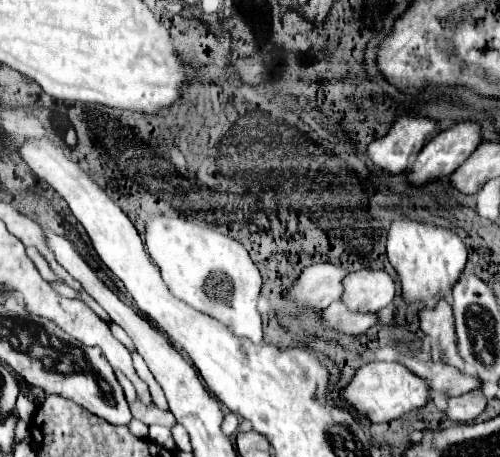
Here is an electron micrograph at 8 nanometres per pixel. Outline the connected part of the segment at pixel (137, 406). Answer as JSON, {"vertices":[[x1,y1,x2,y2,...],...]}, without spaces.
{"vertices":[[135,398,133,402,129,402,129,408,131,408,135,418,139,418,141,422,145,422,149,426,151,424,161,424,167,428,175,426,175,416,167,410,159,410,153,400,151,400,151,404,143,404,139,398]]}

